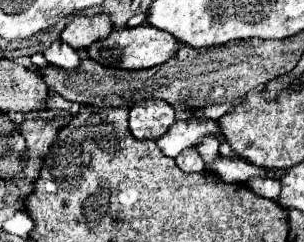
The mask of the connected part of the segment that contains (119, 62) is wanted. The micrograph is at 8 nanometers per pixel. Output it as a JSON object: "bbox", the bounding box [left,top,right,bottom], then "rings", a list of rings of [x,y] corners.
{"bbox":[86,25,178,69],"rings":[[[138,25],[138,27],[124,27],[124,29],[114,29],[110,33],[110,37],[102,39],[102,41],[94,41],[94,45],[90,45],[90,49],[86,49],[90,59],[102,63],[104,67],[116,67],[116,69],[148,69],[154,65],[162,65],[164,61],[168,61],[170,57],[174,57],[174,53],[178,51],[176,39],[166,33],[166,31],[158,31],[152,25]]]}

